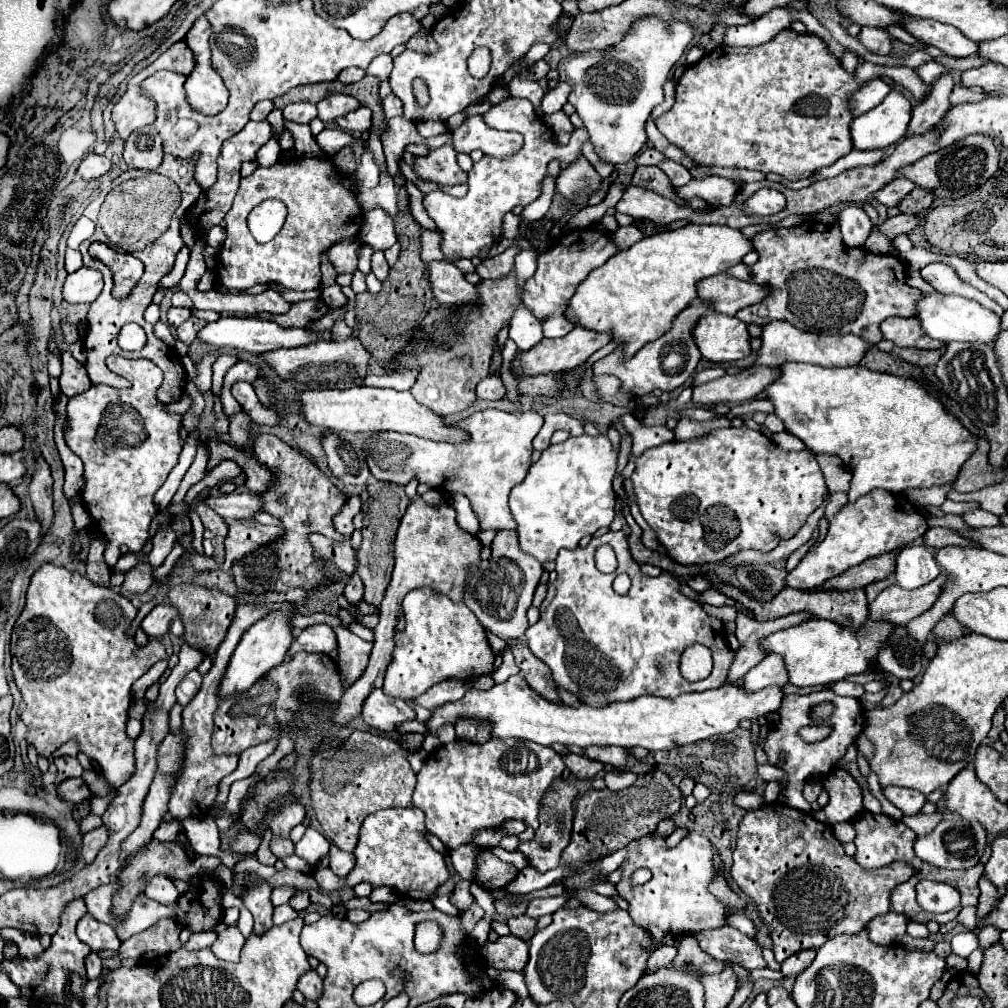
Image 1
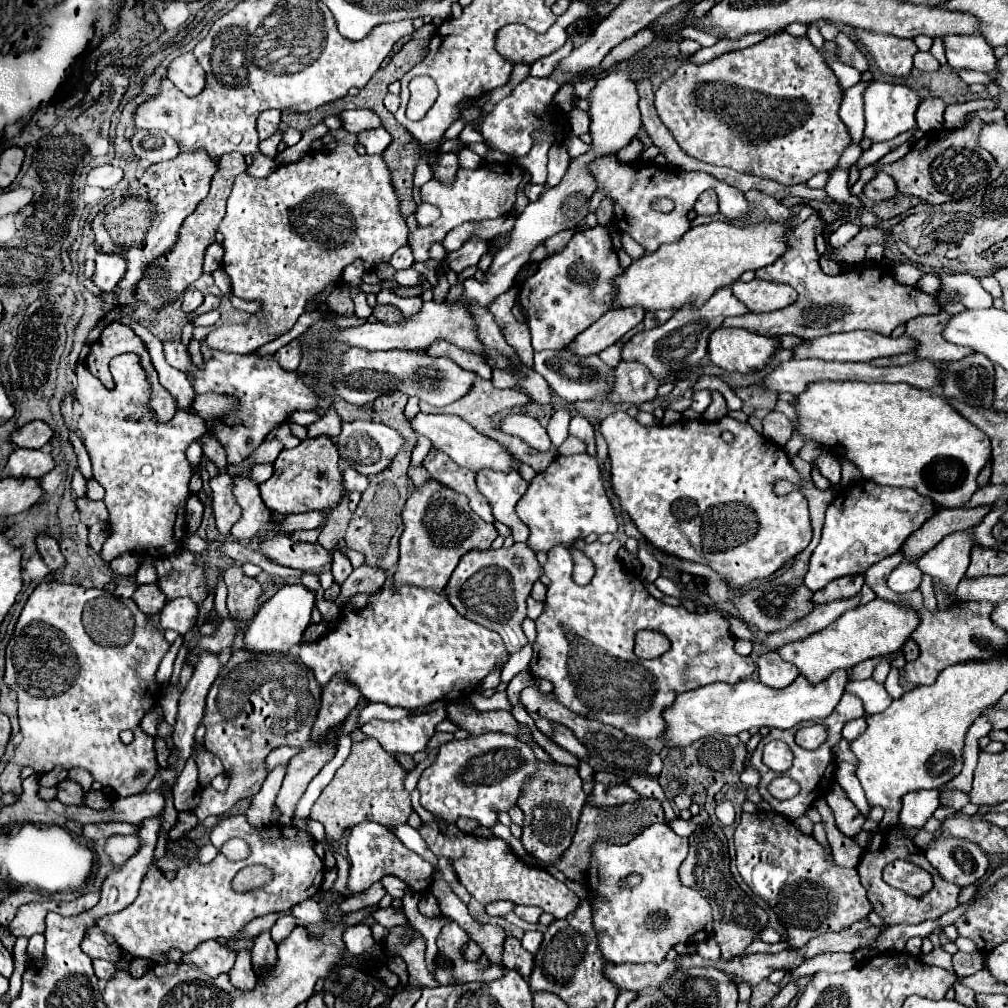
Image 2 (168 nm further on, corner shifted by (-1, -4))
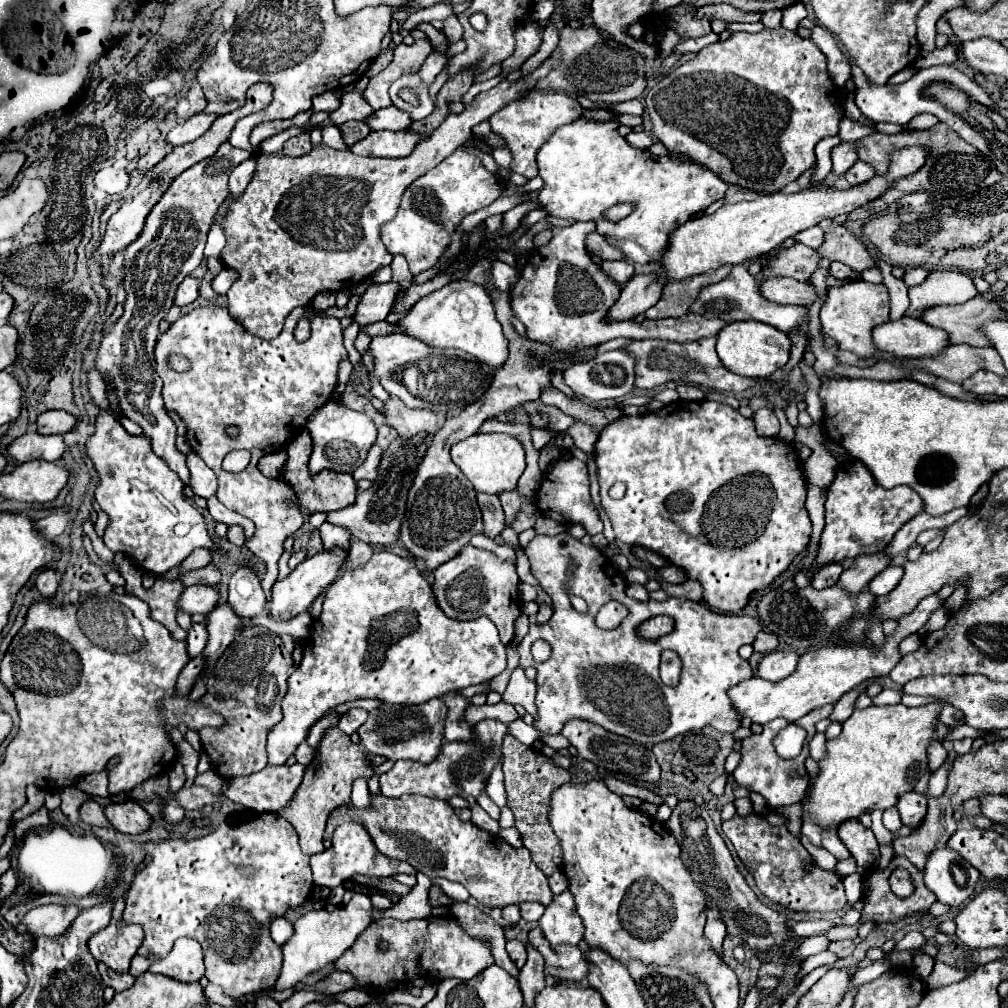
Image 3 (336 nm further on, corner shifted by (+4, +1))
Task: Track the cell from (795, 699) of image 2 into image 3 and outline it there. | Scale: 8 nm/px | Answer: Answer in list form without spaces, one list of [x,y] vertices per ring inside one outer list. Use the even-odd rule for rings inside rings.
[[[928,596],[924,598],[916,608],[914,612],[910,612],[908,616],[902,616],[898,620],[898,628],[892,636],[886,636],[884,640],[884,646],[880,650],[876,650],[874,646],[866,646],[866,644],[860,644],[860,642],[846,642],[846,644],[834,644],[834,646],[822,646],[818,650],[810,650],[806,654],[800,656],[800,662],[798,662],[798,668],[794,674],[790,674],[788,678],[772,684],[772,682],[766,682],[758,676],[752,676],[750,680],[730,688],[730,698],[732,698],[732,704],[736,706],[736,710],[750,718],[752,722],[756,724],[766,724],[774,718],[786,718],[788,722],[794,722],[798,718],[802,718],[804,714],[808,714],[812,708],[820,708],[824,704],[834,704],[838,702],[838,698],[860,686],[862,682],[866,680],[880,680],[884,676],[890,674],[890,670],[902,660],[902,654],[898,650],[900,642],[906,638],[906,634],[914,634],[918,632],[928,616],[940,606],[940,600],[938,596]]]

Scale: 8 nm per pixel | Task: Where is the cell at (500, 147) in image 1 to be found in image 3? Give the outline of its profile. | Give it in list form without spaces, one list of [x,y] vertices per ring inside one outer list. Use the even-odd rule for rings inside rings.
[[[534,90],[534,92],[528,92],[528,96],[524,100],[516,100],[512,104],[508,104],[506,108],[502,108],[500,112],[496,112],[490,118],[490,126],[492,126],[492,132],[500,134],[506,140],[506,146],[510,148],[510,152],[514,156],[512,170],[530,180],[530,178],[538,176],[538,164],[536,164],[538,148],[550,138],[550,134],[558,126],[574,122],[576,118],[582,116],[582,112],[584,112],[584,108],[580,106],[580,102],[568,94]]]

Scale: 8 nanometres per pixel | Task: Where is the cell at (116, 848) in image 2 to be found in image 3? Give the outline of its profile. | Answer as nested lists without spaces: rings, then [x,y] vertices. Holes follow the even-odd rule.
[[[260,814],[240,824],[222,822],[208,836],[200,840],[184,842],[184,840],[168,838],[160,842],[142,844],[142,848],[146,854],[150,854],[152,862],[136,874],[136,880],[126,896],[126,910],[122,916],[124,922],[140,924],[144,928],[146,938],[138,948],[138,956],[154,954],[158,958],[164,958],[172,950],[174,942],[186,936],[202,944],[205,976],[210,984],[218,984],[226,996],[238,998],[250,992],[272,988],[280,974],[282,956],[280,956],[280,946],[270,936],[270,922],[274,918],[284,916],[286,910],[302,906],[312,888],[312,872],[310,872],[308,856],[300,850],[298,834],[292,828],[292,824],[288,824],[288,820],[284,820],[278,814]],[[214,922],[226,928],[226,942],[222,942],[220,946],[208,940],[206,936],[208,930],[210,932],[214,930],[218,936],[224,936],[218,928],[212,928]]]

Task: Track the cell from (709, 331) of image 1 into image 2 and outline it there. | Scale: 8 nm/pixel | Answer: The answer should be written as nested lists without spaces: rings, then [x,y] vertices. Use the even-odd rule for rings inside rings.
[[[719,327],[709,335],[709,359],[713,365],[727,371],[759,371],[771,359],[775,349],[775,337],[761,337],[745,329]]]

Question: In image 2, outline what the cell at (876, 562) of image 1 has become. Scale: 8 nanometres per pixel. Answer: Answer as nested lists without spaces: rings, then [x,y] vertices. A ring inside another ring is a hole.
[[[981,505],[973,509],[939,509],[917,533],[913,533],[903,549],[899,553],[905,553],[905,559],[915,561],[921,555],[925,555],[929,549],[933,549],[943,537],[977,525],[977,521],[983,521],[983,517],[991,511],[991,505]]]

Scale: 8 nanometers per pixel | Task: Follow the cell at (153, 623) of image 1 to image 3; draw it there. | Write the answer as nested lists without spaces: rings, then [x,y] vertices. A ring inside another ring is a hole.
[[[196,584],[190,586],[182,592],[180,600],[178,600],[178,610],[184,610],[188,614],[210,614],[216,604],[218,604],[220,592],[214,586],[206,586],[206,584]]]

